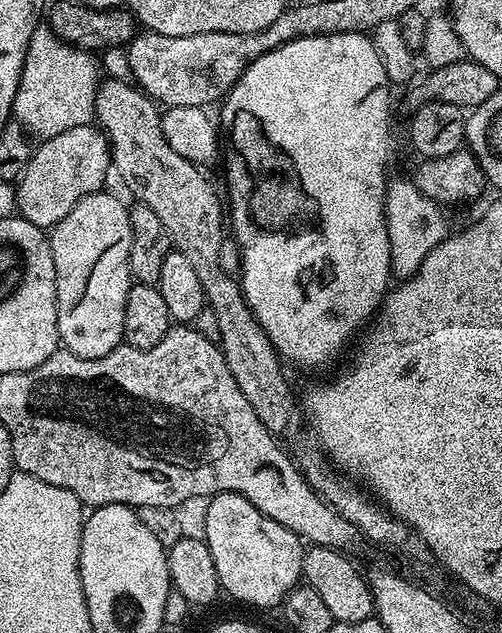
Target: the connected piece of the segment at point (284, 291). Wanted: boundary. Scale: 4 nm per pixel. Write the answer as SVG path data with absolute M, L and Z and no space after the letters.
M343 31L333 35L307 35L283 43L270 53L258 57L244 70L242 77L222 100L224 123L228 126L228 147L226 143L222 151L224 183L228 186L226 207L230 212L230 231L239 248L240 288L248 308L260 322L261 329L267 333L276 354L296 367L324 367L334 362L347 349L348 342L350 347L357 332L371 324L390 290L388 279L393 278L393 273L390 239L386 237L384 220L384 194L390 178L388 154L392 151L392 91L393 84L386 77L386 69L382 69L382 61L371 38L358 31Z

